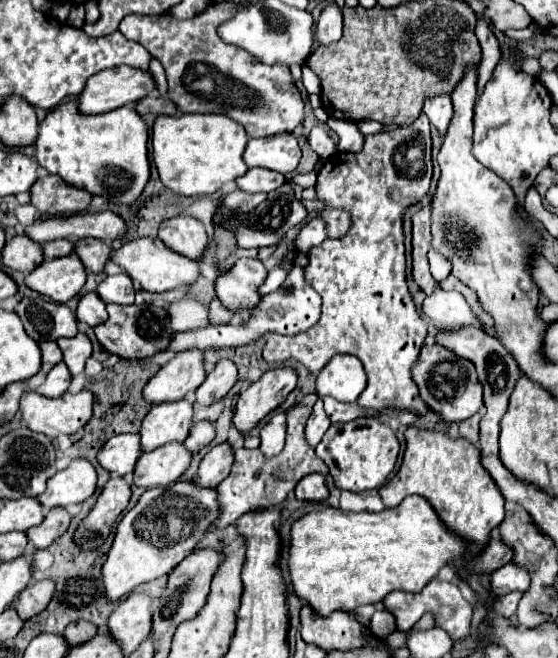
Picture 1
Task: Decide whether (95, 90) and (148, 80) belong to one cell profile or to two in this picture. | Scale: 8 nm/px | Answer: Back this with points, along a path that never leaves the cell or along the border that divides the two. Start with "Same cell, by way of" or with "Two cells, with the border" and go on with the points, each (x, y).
Same cell, by way of (121, 84)

